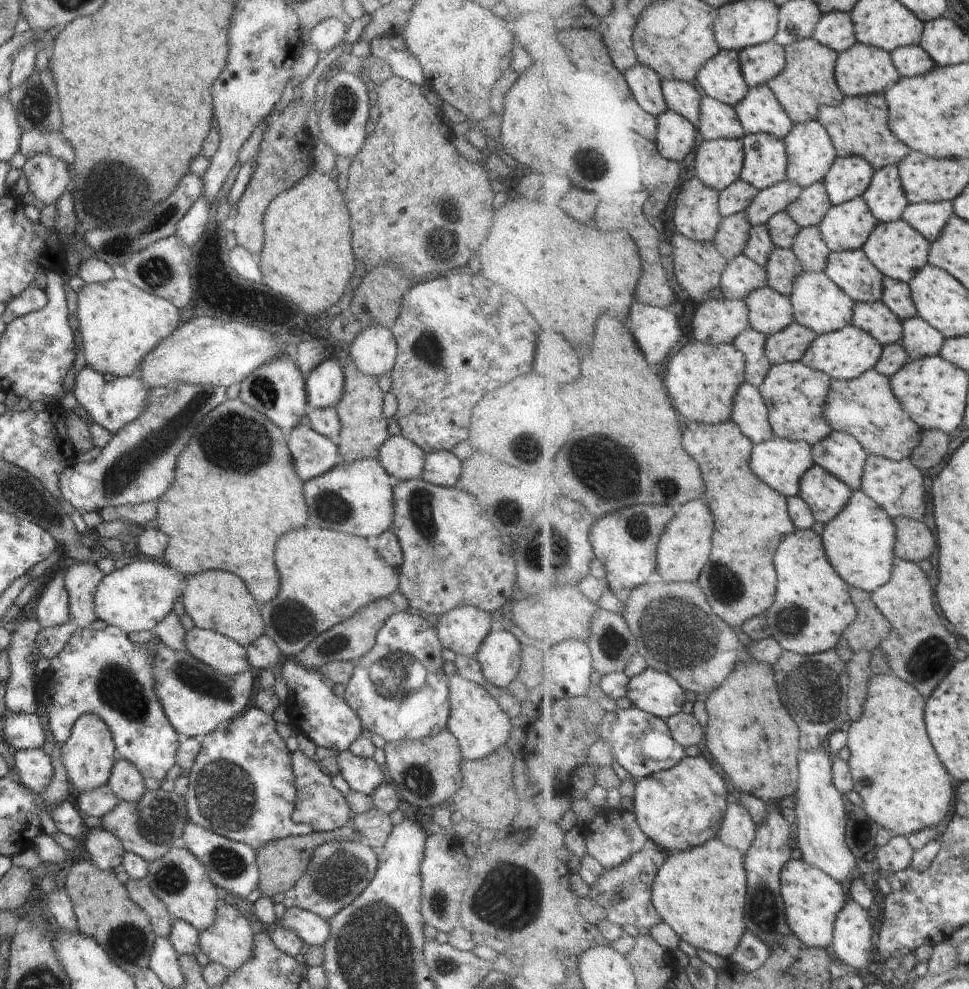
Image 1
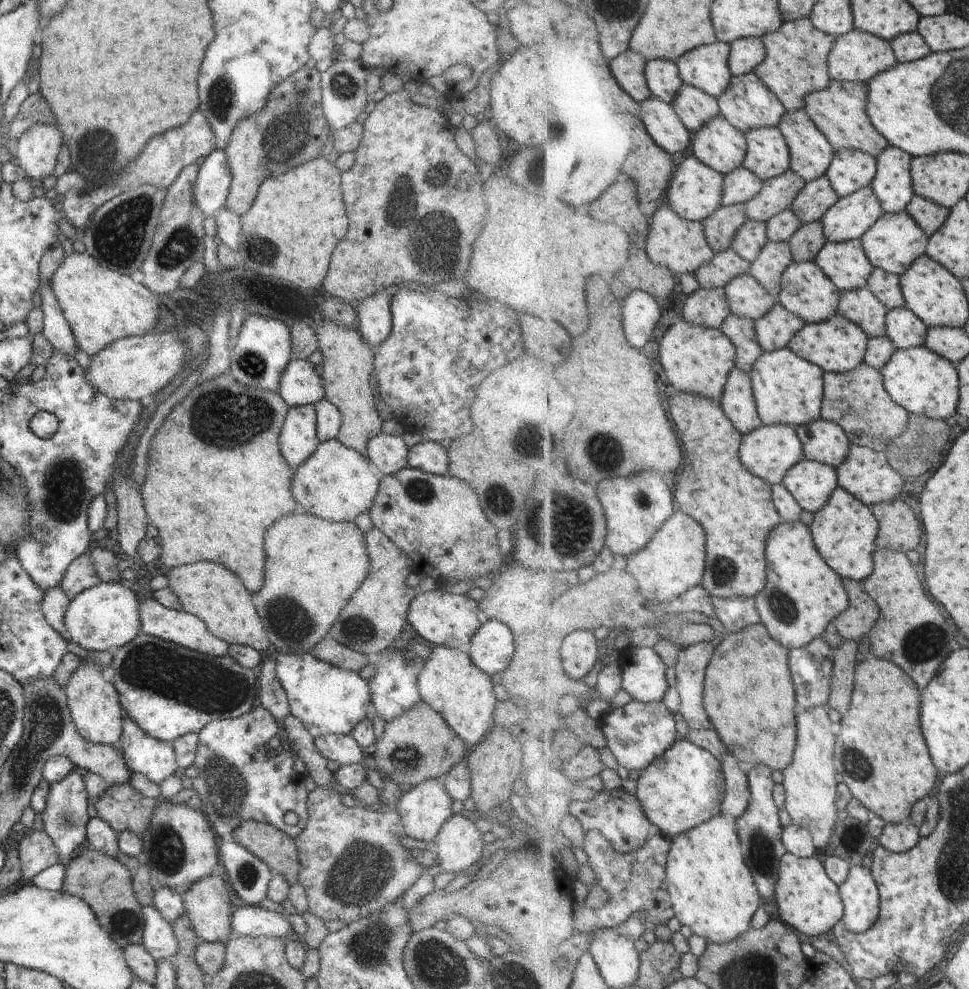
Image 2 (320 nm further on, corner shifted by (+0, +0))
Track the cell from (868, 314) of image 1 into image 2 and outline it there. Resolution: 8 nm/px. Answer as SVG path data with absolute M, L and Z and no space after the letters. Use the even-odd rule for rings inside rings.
M871 288L843 291L842 295L840 315L856 321L856 324L859 324L872 339L887 336L890 309Z

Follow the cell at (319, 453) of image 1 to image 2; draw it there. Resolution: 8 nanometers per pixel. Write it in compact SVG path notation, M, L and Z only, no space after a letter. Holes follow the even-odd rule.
M314 405L289 407L279 436L279 449L291 468L310 458L319 441Z

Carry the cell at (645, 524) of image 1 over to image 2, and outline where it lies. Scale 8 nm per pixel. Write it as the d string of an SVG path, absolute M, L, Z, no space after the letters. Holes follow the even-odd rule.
M644 472L640 476L604 480L600 488L600 498L604 500L604 508L608 512L607 519L610 522L608 546L616 556L632 556L644 550L658 534L658 530L662 530L666 520L676 514L674 494L660 472Z

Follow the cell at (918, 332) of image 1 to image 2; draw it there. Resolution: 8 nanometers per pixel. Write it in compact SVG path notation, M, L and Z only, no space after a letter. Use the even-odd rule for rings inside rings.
M906 305L890 310L887 318L888 332L898 349L919 347L927 342L929 326Z

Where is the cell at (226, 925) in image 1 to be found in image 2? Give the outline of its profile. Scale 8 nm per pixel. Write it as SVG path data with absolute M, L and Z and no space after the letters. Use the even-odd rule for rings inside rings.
M208 876L204 880L198 880L188 890L181 892L185 916L190 920L194 932L204 942L223 942L235 938L236 932L232 931L232 909L230 896L225 880L218 876Z

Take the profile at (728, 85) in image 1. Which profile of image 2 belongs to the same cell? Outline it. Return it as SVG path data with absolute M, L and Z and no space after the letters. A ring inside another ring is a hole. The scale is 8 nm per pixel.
M720 40L687 52L677 62L685 84L701 88L719 99L734 82L731 52L732 45Z

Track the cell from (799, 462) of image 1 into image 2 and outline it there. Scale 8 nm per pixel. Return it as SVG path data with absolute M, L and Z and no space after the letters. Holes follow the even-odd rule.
M764 425L747 434L743 440L743 446L744 464L748 464L748 468L752 468L752 472L756 472L760 478L768 480L771 485L782 484L787 478L788 472L807 458L803 440L792 425Z

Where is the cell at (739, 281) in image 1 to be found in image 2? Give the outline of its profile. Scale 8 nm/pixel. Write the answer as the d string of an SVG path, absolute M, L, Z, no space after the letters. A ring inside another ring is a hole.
M730 247L727 251L717 253L711 263L704 264L695 272L700 288L727 288L740 275L751 272L751 262L737 250Z

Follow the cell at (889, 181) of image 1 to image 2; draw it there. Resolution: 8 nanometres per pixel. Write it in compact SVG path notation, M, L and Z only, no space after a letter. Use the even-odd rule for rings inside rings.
M894 145L888 146L878 157L879 174L872 185L883 204L884 212L906 212L915 199L913 159L909 152Z

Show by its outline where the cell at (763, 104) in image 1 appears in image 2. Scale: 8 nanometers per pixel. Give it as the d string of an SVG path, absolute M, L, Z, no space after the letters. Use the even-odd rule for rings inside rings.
M755 70L747 75L735 77L730 90L720 96L719 101L722 114L736 125L736 128L742 129L745 133L762 127L779 127L786 115L786 108L780 102L780 98L756 74Z

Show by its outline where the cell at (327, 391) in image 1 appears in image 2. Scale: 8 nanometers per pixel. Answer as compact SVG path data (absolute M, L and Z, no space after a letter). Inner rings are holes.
M291 359L282 373L277 393L289 407L313 405L324 399L319 369L308 359Z

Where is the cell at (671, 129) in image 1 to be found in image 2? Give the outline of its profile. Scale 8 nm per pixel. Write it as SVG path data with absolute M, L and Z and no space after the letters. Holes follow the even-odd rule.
M653 96L641 105L648 132L664 150L678 154L693 144L694 133L684 124L674 104Z

